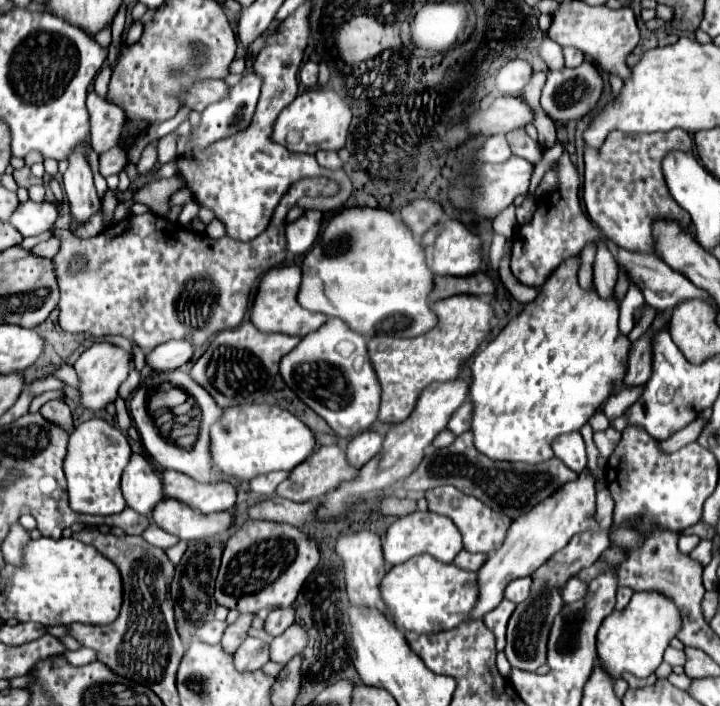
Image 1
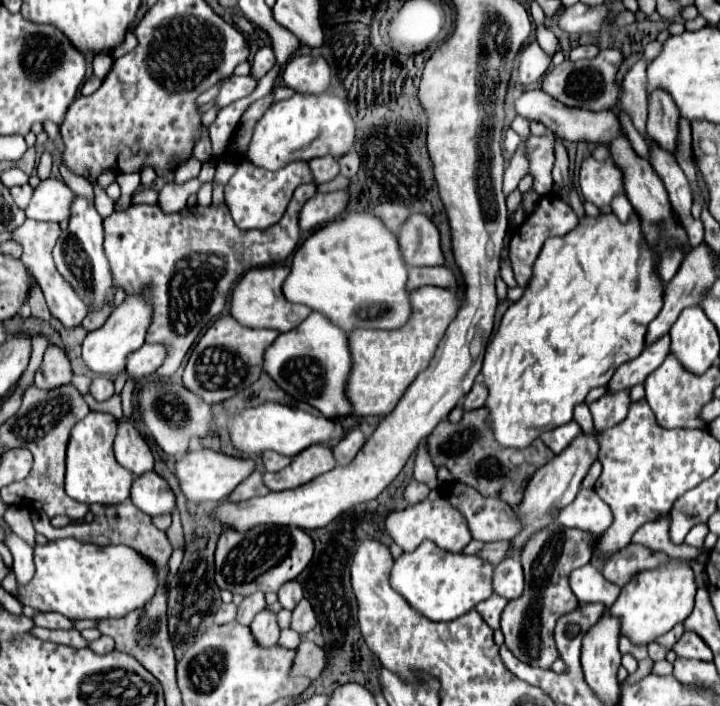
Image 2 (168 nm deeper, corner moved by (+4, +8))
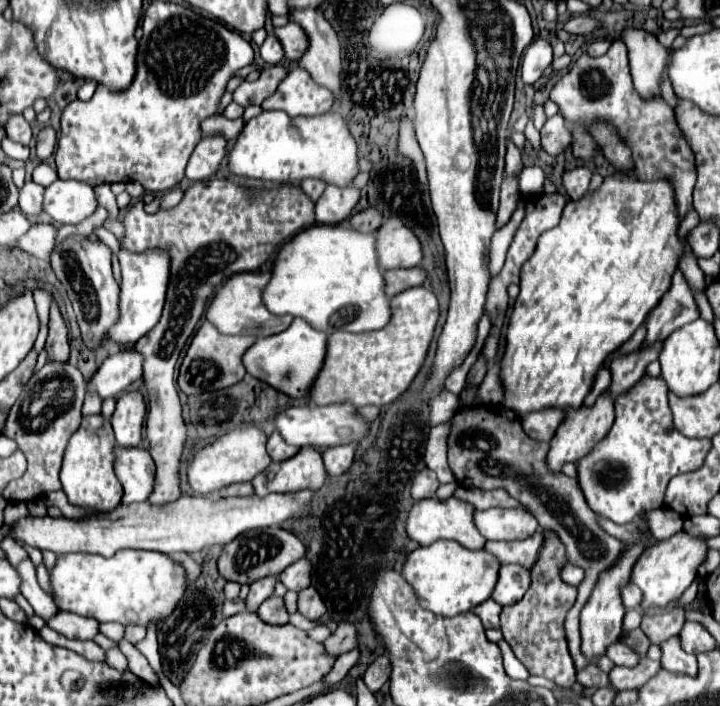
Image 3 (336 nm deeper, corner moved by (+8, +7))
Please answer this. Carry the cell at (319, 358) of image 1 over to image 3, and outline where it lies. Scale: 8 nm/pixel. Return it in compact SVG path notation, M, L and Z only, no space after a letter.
M297 317L297 319L293 319L293 323L289 325L287 331L277 333L273 337L257 339L257 343L247 349L243 359L245 359L245 369L249 375L265 381L273 389L277 389L289 397L307 399L323 363L325 363L325 355L327 355L327 335L313 329L305 319Z

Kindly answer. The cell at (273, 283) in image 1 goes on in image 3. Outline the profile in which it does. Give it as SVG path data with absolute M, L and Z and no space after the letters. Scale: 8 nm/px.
M237 273L233 275L213 297L209 309L207 309L207 319L223 333L223 335L253 335L253 337L269 337L275 333L285 331L293 317L283 315L277 317L267 311L263 303L263 291L271 279L271 273Z

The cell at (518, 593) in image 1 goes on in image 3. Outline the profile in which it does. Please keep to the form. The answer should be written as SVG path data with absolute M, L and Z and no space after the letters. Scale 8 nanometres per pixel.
M501 565L499 581L491 597L499 605L513 605L525 595L525 591L529 589L529 583L531 583L529 569L521 565Z

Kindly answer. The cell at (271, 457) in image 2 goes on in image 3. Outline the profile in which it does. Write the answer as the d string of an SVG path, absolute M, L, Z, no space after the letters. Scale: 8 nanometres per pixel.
M273 433L273 435L269 437L269 441L267 441L267 451L269 451L269 457L271 457L275 463L279 463L279 461L289 459L289 457L291 457L293 453L297 453L299 449L287 445L287 443L279 437L279 433Z

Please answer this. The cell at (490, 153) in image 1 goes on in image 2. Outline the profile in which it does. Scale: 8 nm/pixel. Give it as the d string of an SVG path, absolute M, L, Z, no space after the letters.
M507 130L505 132L505 140L503 140L503 144L505 144L505 150L509 152L509 154L513 154L515 150L517 150L517 146L521 144L521 136L515 132L515 130Z

